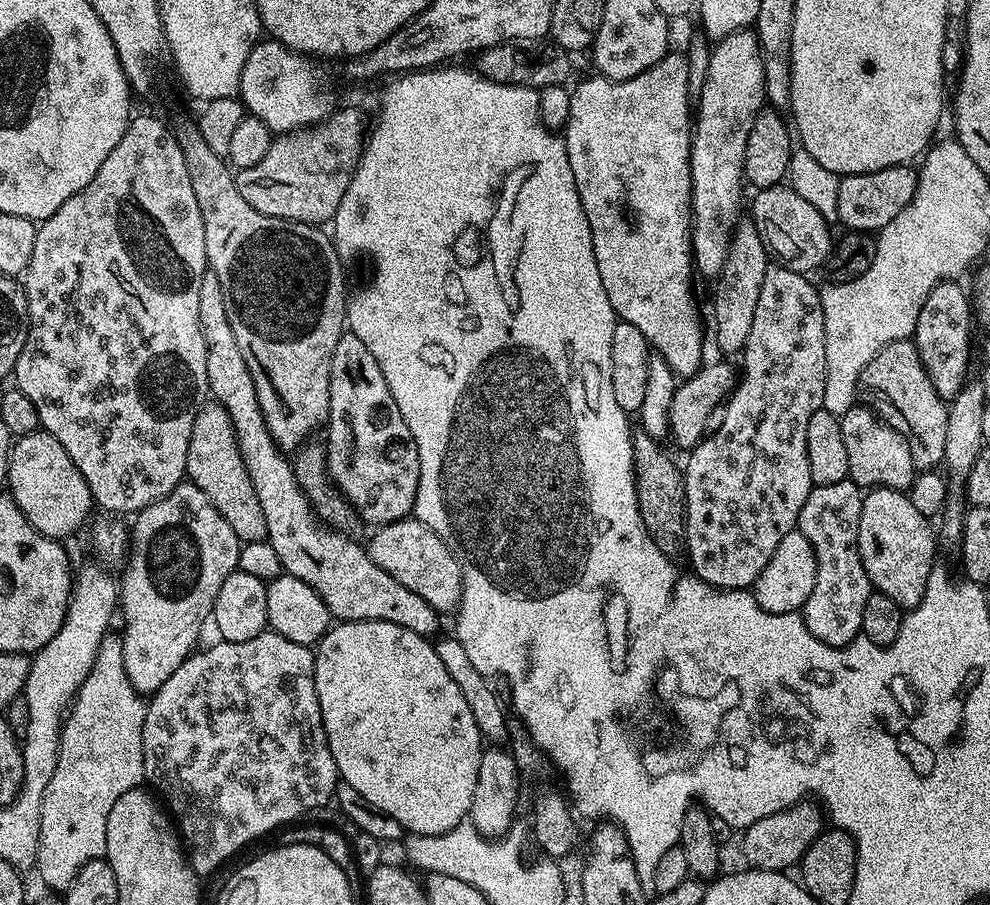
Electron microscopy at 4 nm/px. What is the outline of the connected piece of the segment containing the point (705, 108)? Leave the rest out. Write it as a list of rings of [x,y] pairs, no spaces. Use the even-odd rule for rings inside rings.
[[[741,30],[723,36],[715,41],[711,49],[710,66],[706,70],[706,82],[698,94],[700,105],[694,108],[694,131],[692,134],[692,153],[690,170],[692,171],[692,258],[694,268],[709,278],[720,275],[730,250],[732,231],[742,219],[740,199],[744,196],[744,159],[746,158],[746,138],[750,138],[750,126],[754,118],[765,107],[764,71],[762,70],[762,50],[755,31]]]

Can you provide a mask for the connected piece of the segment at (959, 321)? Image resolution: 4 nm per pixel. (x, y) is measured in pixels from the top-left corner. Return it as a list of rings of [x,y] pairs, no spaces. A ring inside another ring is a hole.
[[[959,279],[944,280],[930,294],[926,294],[926,302],[922,302],[922,310],[918,310],[917,322],[920,323],[920,340],[915,343],[918,354],[922,358],[922,366],[938,394],[951,398],[962,390],[969,379],[968,363],[972,360],[972,324],[974,325],[974,308],[970,303],[969,293],[960,285]]]

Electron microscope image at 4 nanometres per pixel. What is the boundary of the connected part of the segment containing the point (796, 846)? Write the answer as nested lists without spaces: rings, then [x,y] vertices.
[[[801,802],[781,812],[770,814],[743,829],[744,860],[748,863],[745,865],[762,872],[784,872],[791,864],[792,867],[799,865],[804,851],[820,837],[825,828],[825,817],[821,809],[812,802]]]

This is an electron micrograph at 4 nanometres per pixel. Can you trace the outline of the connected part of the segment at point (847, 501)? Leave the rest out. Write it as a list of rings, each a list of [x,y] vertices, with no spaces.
[[[852,480],[830,482],[830,486],[817,484],[800,515],[798,530],[814,546],[818,562],[814,590],[810,590],[810,598],[806,598],[802,609],[804,625],[814,638],[835,648],[844,648],[861,635],[862,610],[866,610],[866,598],[874,590],[858,550],[858,522],[865,503],[865,493]]]

